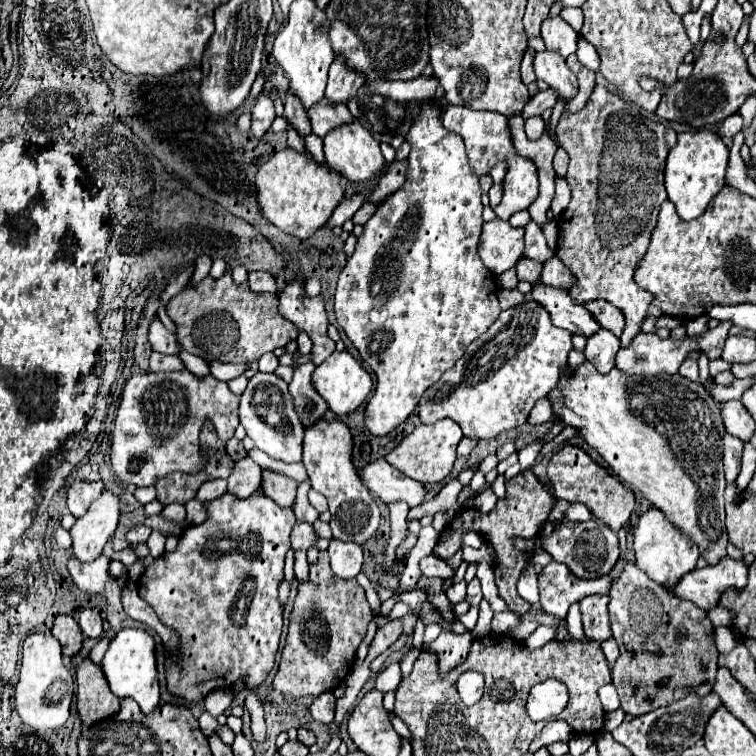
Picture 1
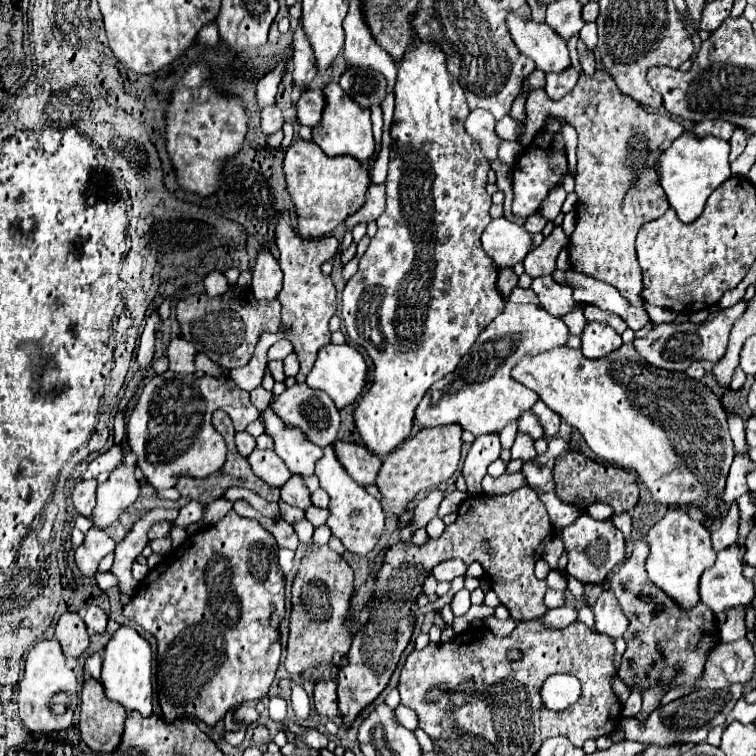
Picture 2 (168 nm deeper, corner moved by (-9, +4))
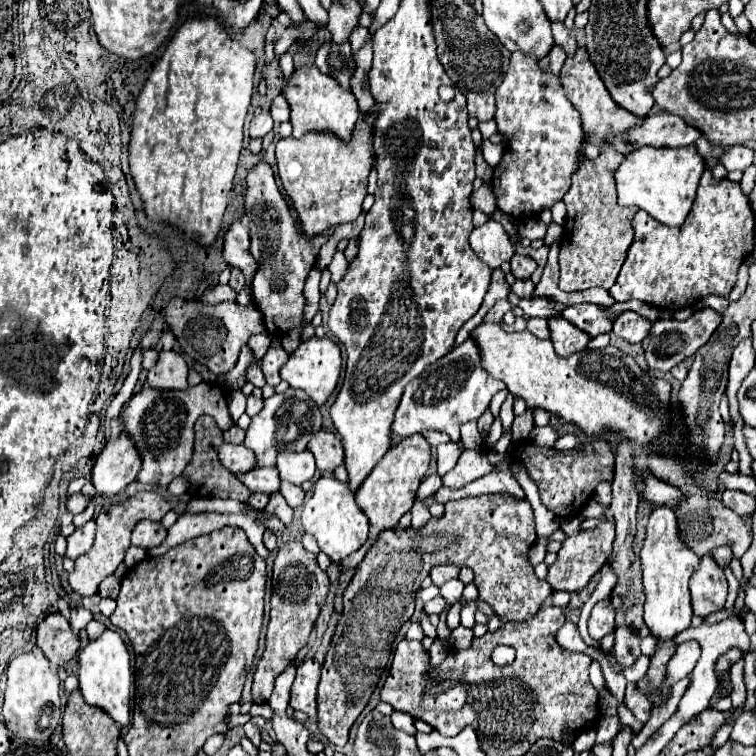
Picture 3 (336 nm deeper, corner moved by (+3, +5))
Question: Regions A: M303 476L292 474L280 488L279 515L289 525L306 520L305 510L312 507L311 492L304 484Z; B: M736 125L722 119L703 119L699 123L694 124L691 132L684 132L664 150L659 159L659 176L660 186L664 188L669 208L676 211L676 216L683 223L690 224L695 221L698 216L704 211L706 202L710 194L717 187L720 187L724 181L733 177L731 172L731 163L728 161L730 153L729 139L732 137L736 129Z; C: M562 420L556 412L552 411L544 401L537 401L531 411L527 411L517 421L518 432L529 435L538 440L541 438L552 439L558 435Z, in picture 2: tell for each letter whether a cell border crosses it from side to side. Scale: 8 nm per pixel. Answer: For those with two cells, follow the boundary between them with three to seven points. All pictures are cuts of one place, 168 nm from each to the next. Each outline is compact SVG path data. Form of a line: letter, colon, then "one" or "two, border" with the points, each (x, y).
A: two, border (280, 500), (292, 504), (304, 510)
B: two, border (690, 132), (700, 137), (711, 134), (728, 141)
C: two, border (531, 410), (541, 426), (545, 437)

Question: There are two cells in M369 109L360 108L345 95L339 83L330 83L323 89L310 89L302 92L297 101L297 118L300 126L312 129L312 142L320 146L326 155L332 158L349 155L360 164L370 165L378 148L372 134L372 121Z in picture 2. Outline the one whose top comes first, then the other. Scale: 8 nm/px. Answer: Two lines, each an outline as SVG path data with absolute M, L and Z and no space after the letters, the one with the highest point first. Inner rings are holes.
M330 83L323 87L325 108L320 124L312 127L312 142L320 146L326 155L332 158L349 155L360 164L370 165L378 148L372 134L372 121L369 109L360 108L352 99L345 95L339 83Z
M323 89L302 92L297 101L297 118L300 126L314 127L320 124L325 108Z

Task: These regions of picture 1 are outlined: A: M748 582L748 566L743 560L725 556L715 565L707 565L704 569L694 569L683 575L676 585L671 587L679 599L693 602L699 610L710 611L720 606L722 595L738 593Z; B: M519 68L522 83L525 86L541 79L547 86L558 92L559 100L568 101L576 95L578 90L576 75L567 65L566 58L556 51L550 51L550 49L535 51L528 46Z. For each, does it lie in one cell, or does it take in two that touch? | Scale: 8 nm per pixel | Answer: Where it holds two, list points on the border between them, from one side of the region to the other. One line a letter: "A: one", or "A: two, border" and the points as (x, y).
A: one
B: two, border (537, 51), (532, 58), (532, 67), (537, 79)

